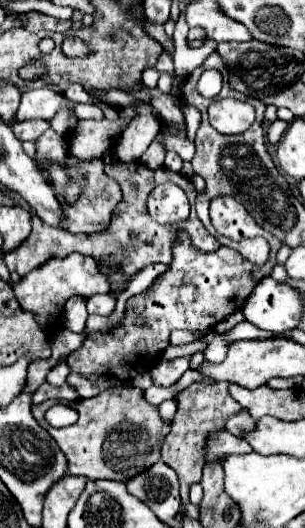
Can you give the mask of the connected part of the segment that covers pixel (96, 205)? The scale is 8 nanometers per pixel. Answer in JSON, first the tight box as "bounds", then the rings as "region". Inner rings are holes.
{"bounds":[41,153,121,234],"region":[[[67,153],[67,159],[65,159],[63,165],[47,161],[47,159],[41,161],[41,163],[43,163],[43,169],[51,177],[51,183],[55,187],[55,197],[57,197],[57,201],[59,201],[63,213],[65,213],[66,219],[62,223],[62,228],[65,231],[73,234],[93,234],[109,227],[111,213],[113,213],[115,205],[121,201],[121,189],[119,189],[119,183],[115,179],[111,179],[109,175],[105,175],[105,171],[103,171],[103,159],[91,159],[91,161],[83,163],[81,159],[75,159],[75,155]],[[69,181],[83,181],[81,193],[79,193],[79,197],[77,197],[75,203],[69,203],[65,199],[65,187],[67,187]]]}

